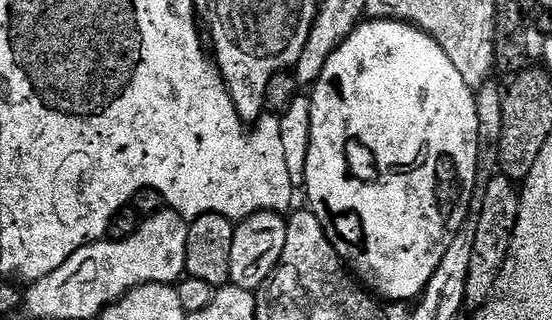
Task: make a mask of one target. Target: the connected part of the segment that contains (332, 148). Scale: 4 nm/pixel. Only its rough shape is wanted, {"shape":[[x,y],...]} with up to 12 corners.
{"shape":[[366,19],[311,88],[303,192],[382,301],[467,216],[479,117],[438,42]]}

